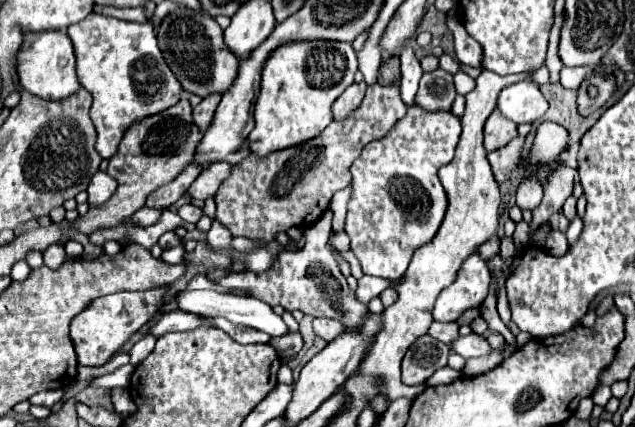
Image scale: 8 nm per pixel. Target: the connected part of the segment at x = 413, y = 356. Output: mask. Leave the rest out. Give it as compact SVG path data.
M421 336L403 358L403 384L423 384L435 370L447 366L449 348L433 336Z

